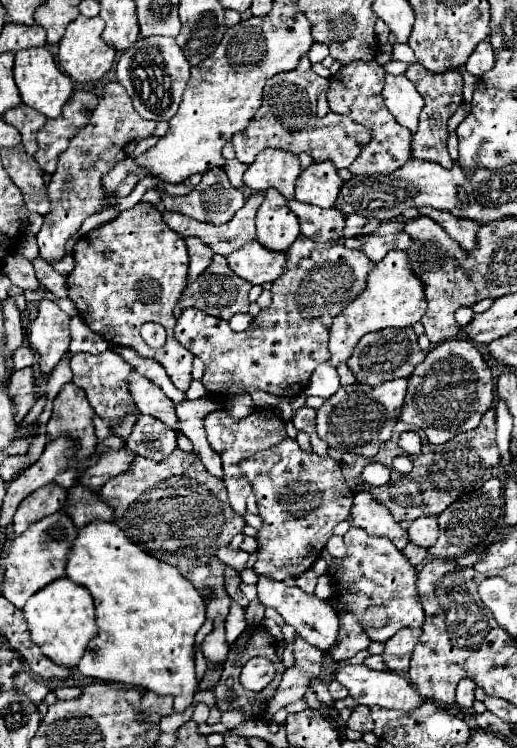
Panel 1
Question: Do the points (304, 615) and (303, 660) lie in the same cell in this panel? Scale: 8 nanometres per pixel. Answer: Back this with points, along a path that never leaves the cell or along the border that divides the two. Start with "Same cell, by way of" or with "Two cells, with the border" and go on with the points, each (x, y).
Two cells, with the border (297, 634), (304, 641), (306, 641), (307, 644), (313, 645), (314, 647), (320, 649), (320, 651), (325, 652)

